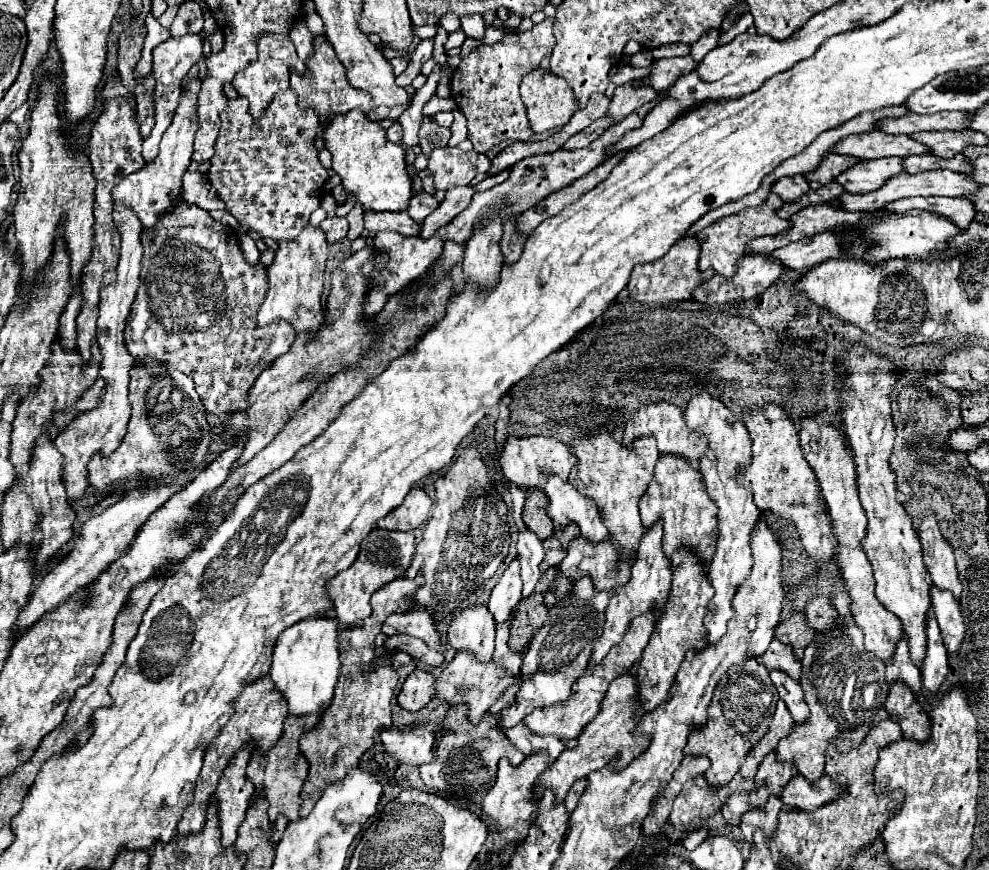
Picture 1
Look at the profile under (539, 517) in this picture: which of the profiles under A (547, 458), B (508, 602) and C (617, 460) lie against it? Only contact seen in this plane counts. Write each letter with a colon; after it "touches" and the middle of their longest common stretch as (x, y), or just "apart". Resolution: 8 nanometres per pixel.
A: touches (533, 488)
B: apart
C: apart

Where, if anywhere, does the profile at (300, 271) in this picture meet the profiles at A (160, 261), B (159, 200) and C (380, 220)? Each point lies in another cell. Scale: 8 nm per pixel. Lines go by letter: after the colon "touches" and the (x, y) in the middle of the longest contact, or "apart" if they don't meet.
A: touches (274, 319)
B: apart
C: apart

